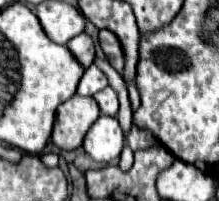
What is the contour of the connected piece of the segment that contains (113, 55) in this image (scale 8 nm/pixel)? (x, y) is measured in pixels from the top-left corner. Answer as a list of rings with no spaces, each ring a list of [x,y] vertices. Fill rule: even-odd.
[[[101,30],[99,32],[99,44],[101,44],[107,60],[111,62],[111,66],[119,74],[123,74],[123,70],[125,70],[125,56],[123,56],[123,46],[121,46],[119,38],[113,32],[109,32],[109,30]]]

